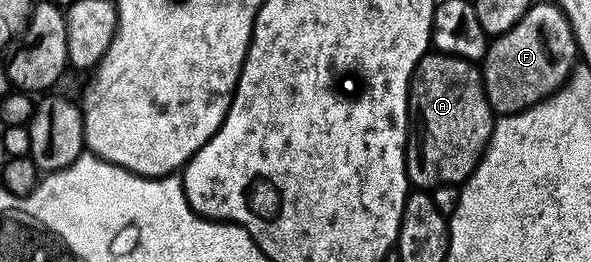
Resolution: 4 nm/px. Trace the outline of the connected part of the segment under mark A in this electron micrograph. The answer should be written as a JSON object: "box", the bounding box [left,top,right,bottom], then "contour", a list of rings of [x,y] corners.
{"box":[407,51,497,191],"contour":[[[428,51],[413,71],[407,96],[407,116],[407,180],[419,191],[430,191],[439,185],[462,185],[477,167],[491,141],[497,120],[485,95],[482,72],[472,62],[438,51]]]}

